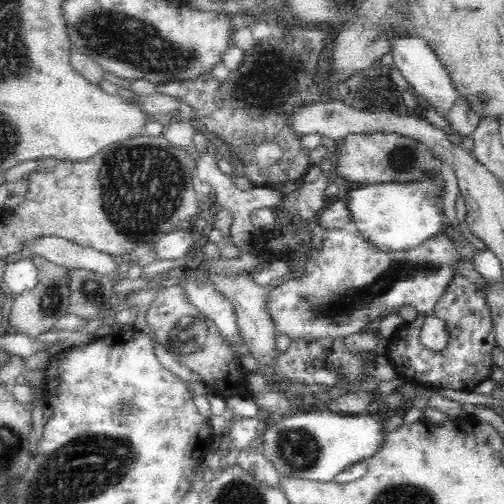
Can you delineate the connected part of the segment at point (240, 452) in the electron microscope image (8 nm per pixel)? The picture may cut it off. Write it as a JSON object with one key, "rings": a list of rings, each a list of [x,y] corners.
{"rings":[[[256,441],[237,448],[236,462],[246,472],[253,474],[264,482],[278,486],[277,470],[274,463],[266,458],[263,448]]]}

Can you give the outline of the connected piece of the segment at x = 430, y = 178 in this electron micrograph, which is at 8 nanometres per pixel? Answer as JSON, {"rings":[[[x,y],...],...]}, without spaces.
{"rings":[[[440,170],[424,171],[416,179],[405,182],[368,184],[353,190],[347,195],[350,210],[354,214],[353,227],[360,228],[373,242],[390,250],[406,250],[428,240],[448,224],[442,201],[446,192],[446,180],[440,173]]]}

